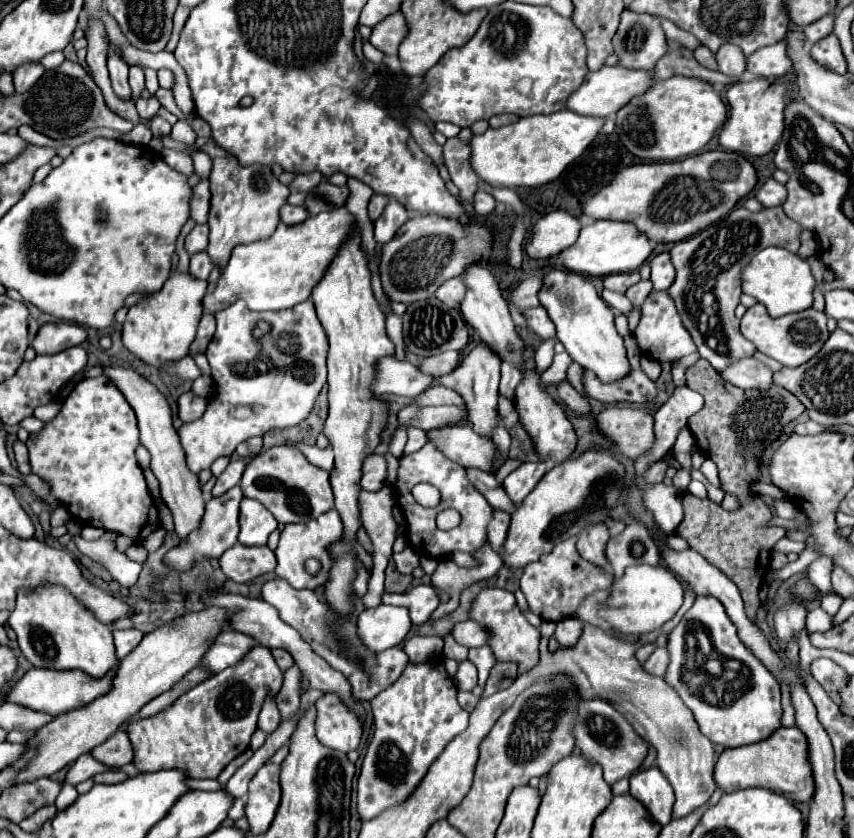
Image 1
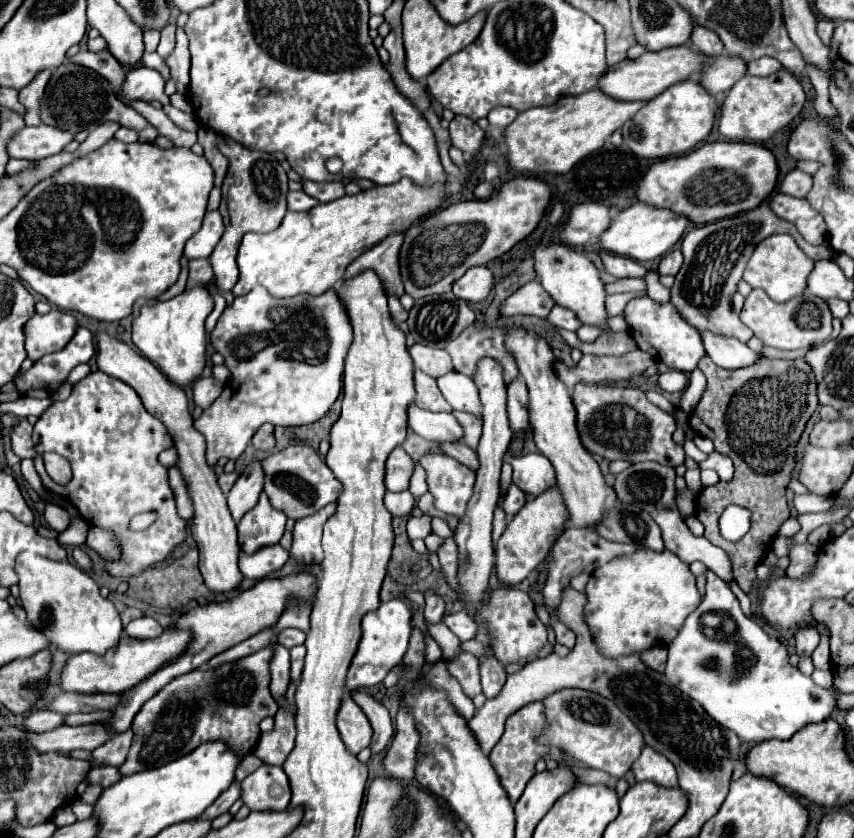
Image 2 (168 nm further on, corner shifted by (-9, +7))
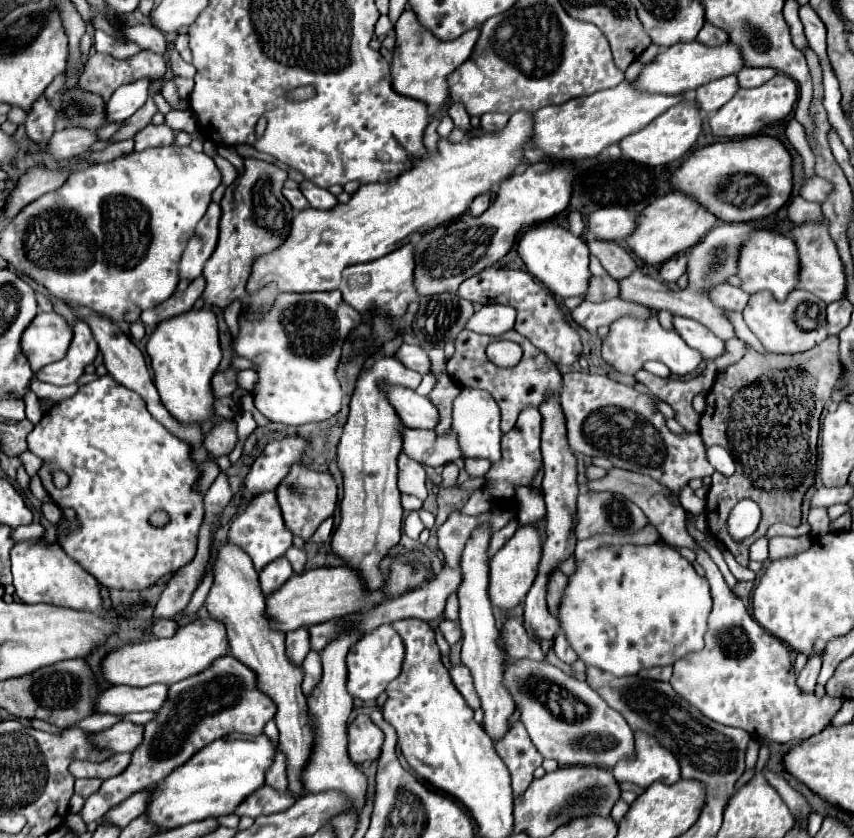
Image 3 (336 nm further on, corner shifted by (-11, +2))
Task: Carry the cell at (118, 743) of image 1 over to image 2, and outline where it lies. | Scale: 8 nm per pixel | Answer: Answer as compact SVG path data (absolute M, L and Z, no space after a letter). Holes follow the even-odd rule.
M126 730L118 736L114 736L112 740L108 740L104 746L96 748L92 752L92 758L100 766L116 766L118 768L126 760L130 742L132 742L132 730Z

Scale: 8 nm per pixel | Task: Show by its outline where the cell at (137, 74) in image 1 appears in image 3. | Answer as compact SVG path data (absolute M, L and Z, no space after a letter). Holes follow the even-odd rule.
M144 77L138 79L134 83L122 85L108 101L106 111L108 111L108 121L110 123L122 123L124 119L128 119L130 115L134 115L134 111L138 111L150 97L150 85L156 79Z

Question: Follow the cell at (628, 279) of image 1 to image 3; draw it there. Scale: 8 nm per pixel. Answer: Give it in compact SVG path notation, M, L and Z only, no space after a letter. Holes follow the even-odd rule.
M592 241L592 243L588 243L588 247L590 247L590 253L600 259L600 263L608 271L608 275L616 281L630 277L638 269L634 257L618 243Z

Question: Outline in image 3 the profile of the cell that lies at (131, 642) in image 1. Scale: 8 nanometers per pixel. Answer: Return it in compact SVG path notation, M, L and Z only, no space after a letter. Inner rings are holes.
M160 619L152 625L152 635L154 637L172 637L176 631L176 623L170 619Z

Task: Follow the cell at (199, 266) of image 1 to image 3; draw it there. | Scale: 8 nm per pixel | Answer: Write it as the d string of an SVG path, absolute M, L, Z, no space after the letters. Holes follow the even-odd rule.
M204 277L194 279L186 291L174 293L170 299L166 299L164 303L160 303L158 307L154 307L150 311L144 311L140 315L140 321L152 329L152 325L158 325L164 319L170 319L174 315L180 315L180 313L192 309L192 305L204 293L204 287L206 287L206 279Z

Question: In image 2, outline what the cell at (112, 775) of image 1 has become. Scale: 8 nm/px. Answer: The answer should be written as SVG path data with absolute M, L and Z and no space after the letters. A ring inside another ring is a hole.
M92 766L88 772L88 784L100 784L102 788L112 786L116 780L120 780L118 768L112 766Z

